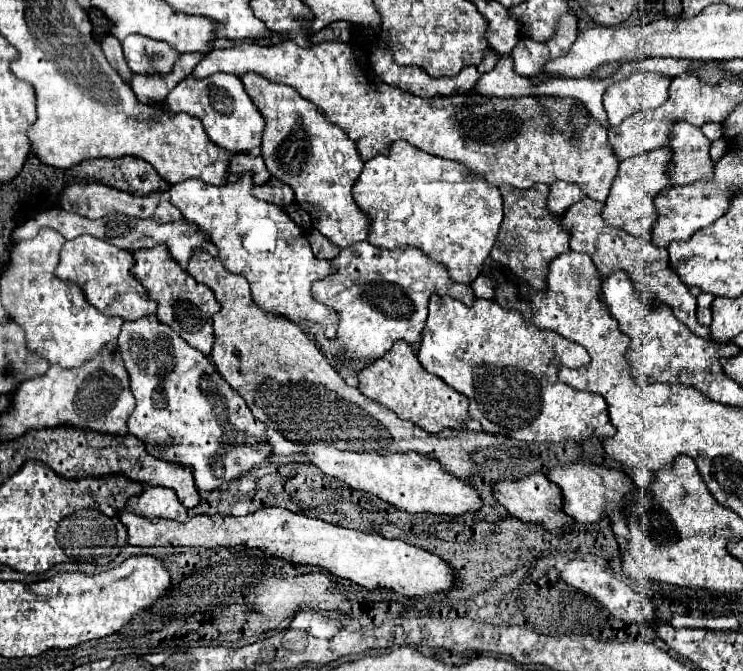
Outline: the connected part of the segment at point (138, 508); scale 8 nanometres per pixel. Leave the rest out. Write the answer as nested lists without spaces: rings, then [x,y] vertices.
[[[144,486],[142,494],[136,498],[136,506],[128,506],[128,508],[150,520],[168,518],[168,520],[184,522],[188,518],[186,508],[178,500],[178,496],[164,486]]]

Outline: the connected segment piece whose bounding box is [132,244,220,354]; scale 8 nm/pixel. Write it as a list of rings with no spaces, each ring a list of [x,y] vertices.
[[[158,244],[156,248],[132,250],[132,256],[134,256],[132,274],[148,288],[148,296],[158,302],[156,316],[160,318],[160,322],[168,324],[176,334],[180,334],[190,346],[194,346],[202,354],[210,354],[214,344],[212,316],[220,310],[214,292],[208,286],[204,286],[204,296],[200,296],[196,290],[198,288],[196,280],[188,276],[186,270],[182,270],[180,264],[176,264],[176,260],[170,258],[166,244]]]

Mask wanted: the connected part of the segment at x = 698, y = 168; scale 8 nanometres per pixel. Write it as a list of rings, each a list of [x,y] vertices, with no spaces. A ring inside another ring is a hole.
[[[680,122],[680,124],[672,124],[672,140],[668,142],[668,148],[672,152],[672,164],[668,164],[668,176],[672,176],[672,186],[682,186],[682,184],[690,184],[696,180],[710,180],[712,178],[712,170],[714,164],[710,160],[710,140],[702,134],[700,128],[688,124],[688,122]]]

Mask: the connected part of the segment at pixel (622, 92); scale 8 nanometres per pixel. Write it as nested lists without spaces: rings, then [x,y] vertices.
[[[648,70],[634,72],[630,78],[612,84],[604,94],[608,122],[620,124],[634,112],[664,104],[664,100],[668,100],[668,84],[668,76]]]

